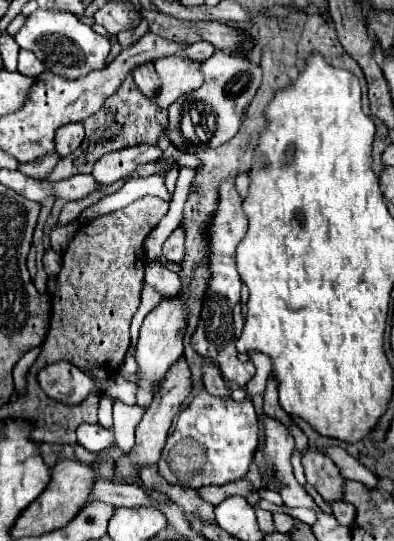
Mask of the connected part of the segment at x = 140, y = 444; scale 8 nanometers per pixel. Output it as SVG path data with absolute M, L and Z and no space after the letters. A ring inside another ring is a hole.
M180 357L180 361L176 361L176 365L172 367L172 371L168 371L168 377L164 377L164 381L158 385L160 389L156 391L152 405L148 407L148 411L144 413L142 421L138 423L134 447L130 449L130 453L124 453L116 461L116 467L114 467L114 473L116 473L114 483L134 483L134 479L140 477L140 471L142 471L144 465L156 465L158 463L160 453L162 453L162 447L164 447L166 437L168 437L170 423L172 423L174 415L178 413L178 407L188 399L190 385L192 385L192 381L190 381L190 367L188 367L186 359Z

